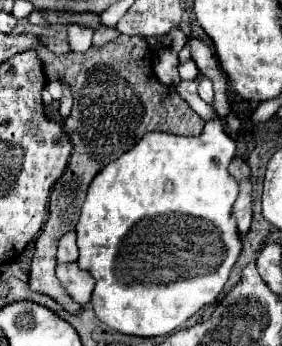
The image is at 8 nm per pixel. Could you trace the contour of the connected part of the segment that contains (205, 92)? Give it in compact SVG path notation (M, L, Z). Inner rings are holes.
M208 78L202 80L202 84L200 84L200 88L198 88L198 94L200 94L200 98L202 98L204 102L207 102L214 108L214 90L212 90L212 82L210 82Z

